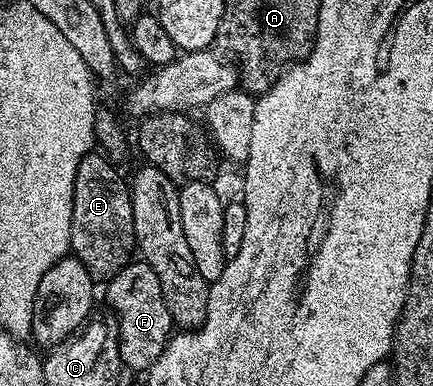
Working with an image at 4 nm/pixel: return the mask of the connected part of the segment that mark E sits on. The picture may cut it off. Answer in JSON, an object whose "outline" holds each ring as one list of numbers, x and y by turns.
{"outline":[[102,152,86,153,77,163,73,187,70,252,99,283,117,276,136,252,131,191,125,177,114,168,118,169]]}

